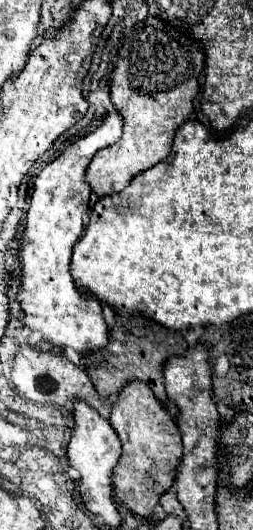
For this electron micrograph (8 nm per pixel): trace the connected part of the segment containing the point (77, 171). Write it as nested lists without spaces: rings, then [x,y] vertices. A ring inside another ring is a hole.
[[[112,112],[88,136],[70,144],[54,162],[50,162],[36,178],[26,228],[16,240],[16,260],[20,266],[18,302],[24,312],[24,326],[40,332],[42,340],[54,348],[74,348],[80,356],[108,346],[108,326],[102,316],[102,306],[94,298],[84,298],[70,276],[70,256],[74,244],[84,232],[84,216],[88,214],[90,186],[84,182],[84,172],[92,156],[120,140],[122,118]]]

